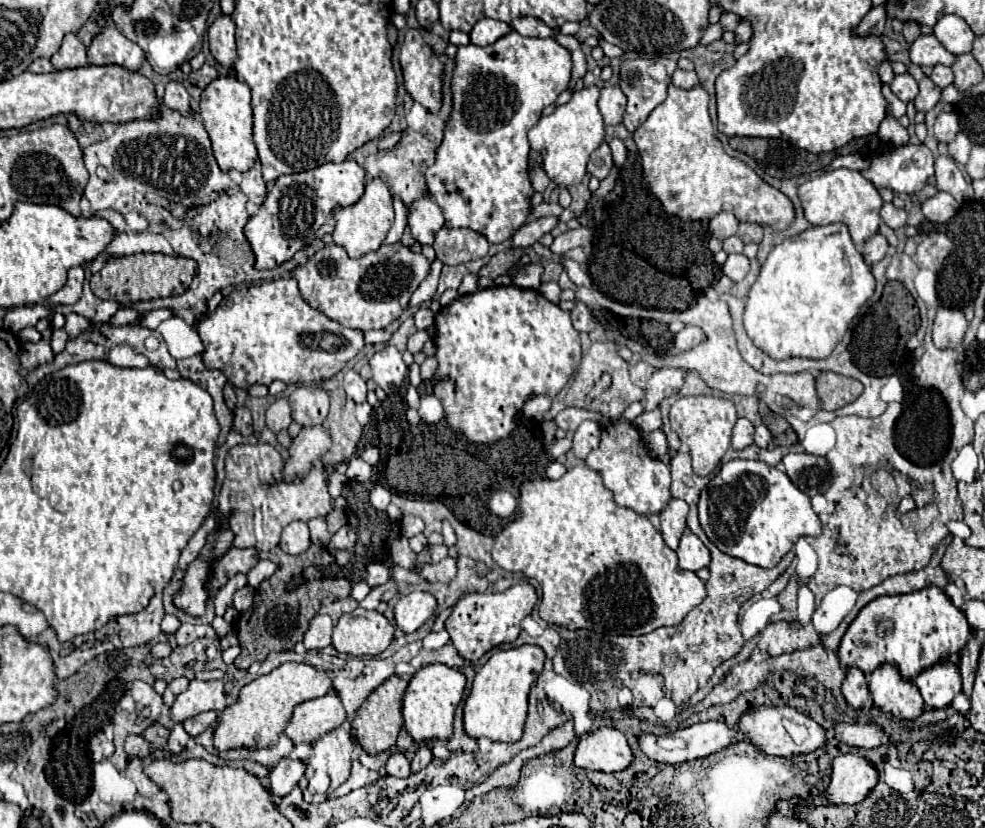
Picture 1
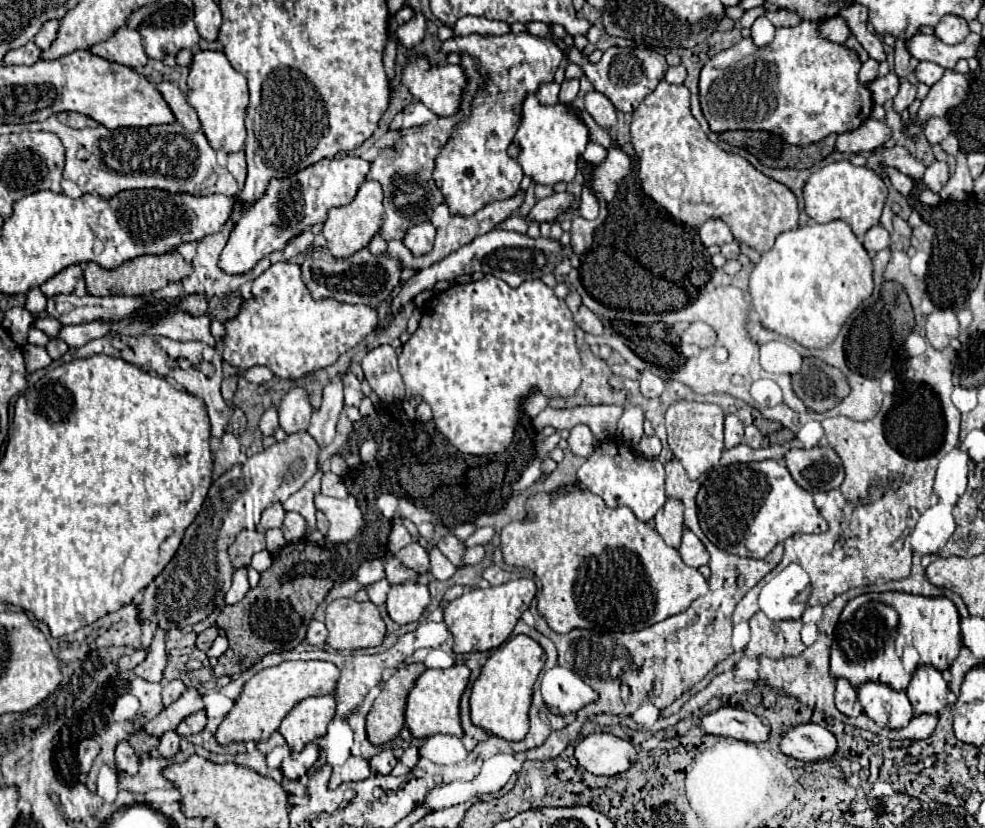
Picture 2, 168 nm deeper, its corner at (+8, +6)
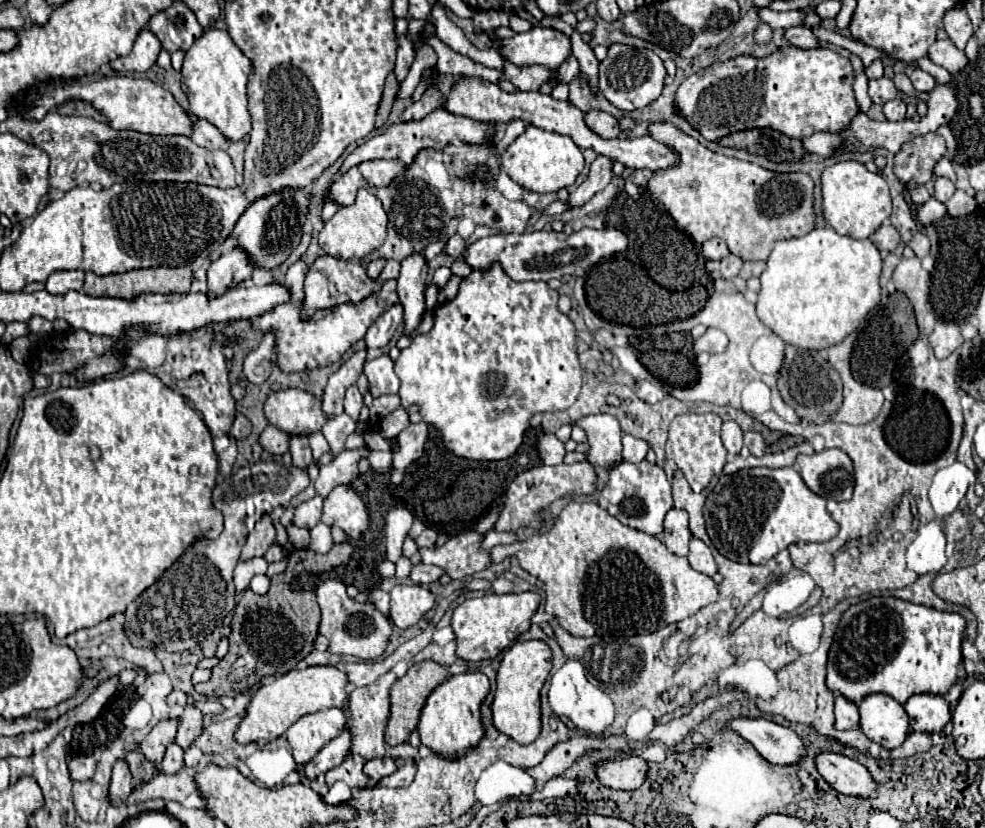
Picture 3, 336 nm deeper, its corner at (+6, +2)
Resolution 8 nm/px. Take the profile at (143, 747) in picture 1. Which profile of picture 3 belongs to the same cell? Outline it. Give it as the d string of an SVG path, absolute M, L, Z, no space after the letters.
M117 760L117 764L113 766L113 776L111 776L111 784L109 784L109 800L111 800L111 804L115 804L117 800L125 802L127 796L133 792L133 788L135 788L135 782L133 782L133 776L129 774L127 762Z

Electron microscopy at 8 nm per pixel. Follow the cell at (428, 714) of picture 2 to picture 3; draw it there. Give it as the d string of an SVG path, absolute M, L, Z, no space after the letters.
M483 672L457 674L441 686L437 686L427 698L417 726L423 746L431 748L435 754L443 758L461 758L461 754L473 750L485 736L485 728L481 722L481 704L487 698L489 690L489 678Z

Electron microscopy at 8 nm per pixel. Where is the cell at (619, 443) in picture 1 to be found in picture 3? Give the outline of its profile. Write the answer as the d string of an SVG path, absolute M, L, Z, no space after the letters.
M647 460L639 464L621 462L609 474L607 486L599 494L599 506L605 508L621 524L657 536L663 532L663 518L673 508L671 484L661 466L651 466Z

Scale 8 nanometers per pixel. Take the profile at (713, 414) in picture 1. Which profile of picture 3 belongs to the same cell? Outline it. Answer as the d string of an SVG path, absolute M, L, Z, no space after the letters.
M681 414L669 426L669 438L665 444L665 458L673 460L685 474L691 488L701 492L713 476L719 476L725 466L727 450L721 442L721 418L717 414Z

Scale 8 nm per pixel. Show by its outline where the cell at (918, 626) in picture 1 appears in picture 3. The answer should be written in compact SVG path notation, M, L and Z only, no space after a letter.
M869 598L851 606L835 632L829 662L827 662L827 688L859 704L865 696L883 692L905 704L913 694L947 694L959 678L959 664L963 662L961 642L965 638L965 618L953 612L941 612L921 604L905 602L899 598Z

